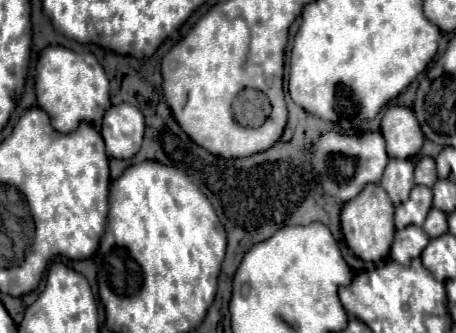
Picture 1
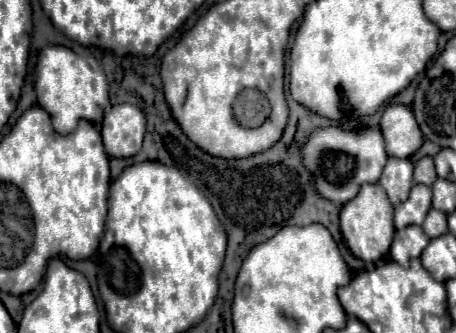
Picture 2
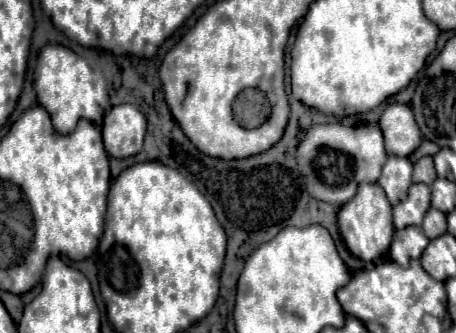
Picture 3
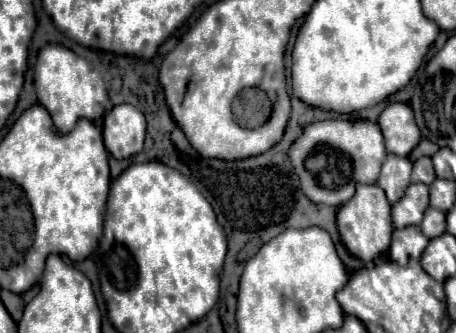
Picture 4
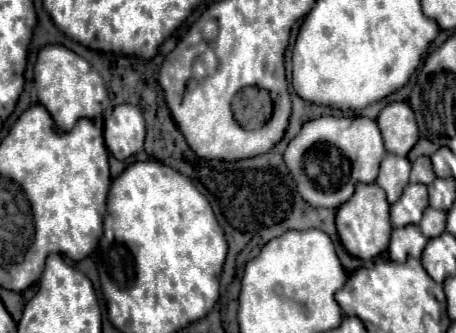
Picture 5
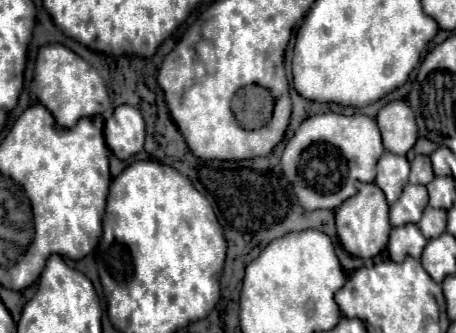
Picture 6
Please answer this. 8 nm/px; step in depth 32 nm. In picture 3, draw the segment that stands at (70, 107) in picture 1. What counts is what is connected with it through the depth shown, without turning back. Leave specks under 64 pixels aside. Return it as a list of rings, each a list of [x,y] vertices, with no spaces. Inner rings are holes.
[[[44,46],[38,54],[36,74],[34,74],[34,88],[38,94],[40,106],[48,110],[52,116],[52,124],[60,134],[68,134],[76,128],[80,118],[90,122],[100,122],[104,112],[110,108],[106,80],[100,70],[94,70],[88,59],[74,54],[70,48],[64,46]]]

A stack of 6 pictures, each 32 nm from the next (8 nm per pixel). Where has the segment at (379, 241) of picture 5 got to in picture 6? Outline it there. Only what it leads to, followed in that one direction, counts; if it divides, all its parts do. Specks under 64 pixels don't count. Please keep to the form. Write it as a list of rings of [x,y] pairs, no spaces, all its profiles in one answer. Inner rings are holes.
[[[360,184],[360,188],[362,190],[358,190],[356,196],[348,198],[336,210],[336,232],[346,252],[358,258],[372,258],[386,248],[392,226],[388,222],[388,204],[386,204],[384,192],[380,192],[376,184]]]

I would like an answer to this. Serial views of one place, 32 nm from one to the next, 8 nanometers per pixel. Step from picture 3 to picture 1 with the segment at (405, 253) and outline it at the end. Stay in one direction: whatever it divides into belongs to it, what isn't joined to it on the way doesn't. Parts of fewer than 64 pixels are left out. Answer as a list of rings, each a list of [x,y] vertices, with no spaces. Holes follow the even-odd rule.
[[[408,226],[408,228],[396,232],[394,244],[390,248],[390,256],[392,256],[392,260],[396,260],[402,266],[410,266],[410,260],[418,258],[428,242],[430,242],[430,238],[426,236],[426,232],[420,226]]]

